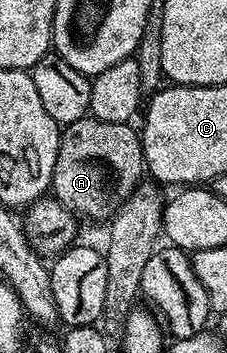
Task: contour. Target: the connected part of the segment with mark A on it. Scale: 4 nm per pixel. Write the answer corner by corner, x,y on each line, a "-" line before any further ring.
91,115
63,126
51,192
77,218
111,222
141,184
146,169
144,152
139,132
132,127
129,122
106,123

